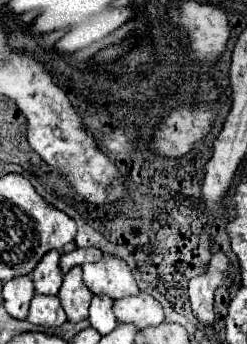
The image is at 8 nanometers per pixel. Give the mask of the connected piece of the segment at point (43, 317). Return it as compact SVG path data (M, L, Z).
M35 294L31 300L31 306L29 306L27 320L35 326L41 326L41 328L57 328L57 326L65 324L67 316L65 316L57 296Z

